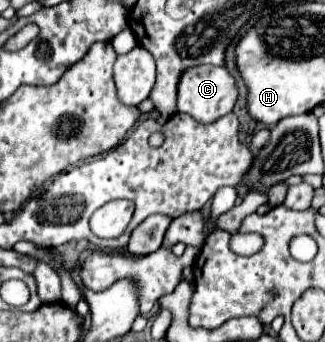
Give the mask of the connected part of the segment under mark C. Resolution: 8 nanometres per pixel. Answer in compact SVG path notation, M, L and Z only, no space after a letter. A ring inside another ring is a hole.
M207 64L193 66L193 68L187 68L179 78L179 84L177 84L177 110L193 116L197 122L211 124L211 122L219 120L221 116L225 116L233 110L235 100L237 100L235 80L221 66L207 66Z

